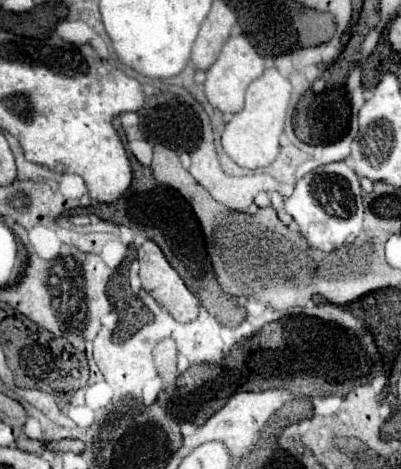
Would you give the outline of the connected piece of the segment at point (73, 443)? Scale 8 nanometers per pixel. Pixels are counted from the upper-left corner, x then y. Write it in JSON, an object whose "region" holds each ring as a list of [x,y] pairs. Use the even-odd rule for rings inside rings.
{"region":[[[63,439],[63,441],[53,441],[53,443],[47,443],[47,449],[53,449],[53,451],[61,451],[61,453],[67,453],[67,451],[73,451],[73,453],[81,453],[83,451],[83,443],[77,441],[77,439]]]}

